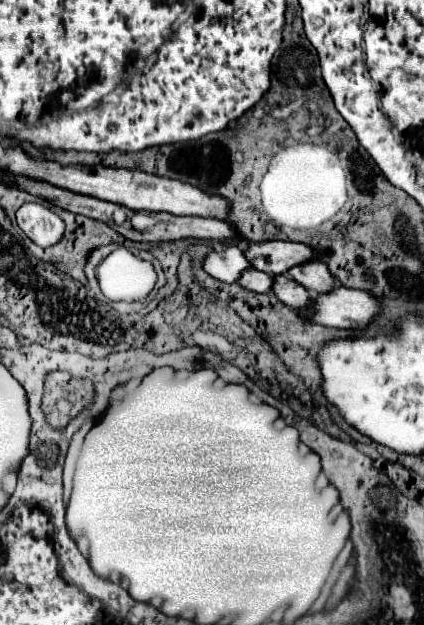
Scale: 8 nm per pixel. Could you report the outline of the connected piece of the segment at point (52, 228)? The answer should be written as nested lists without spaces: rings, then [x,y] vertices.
[[[26,203],[16,211],[18,227],[40,247],[52,247],[64,237],[64,221],[40,203]]]

